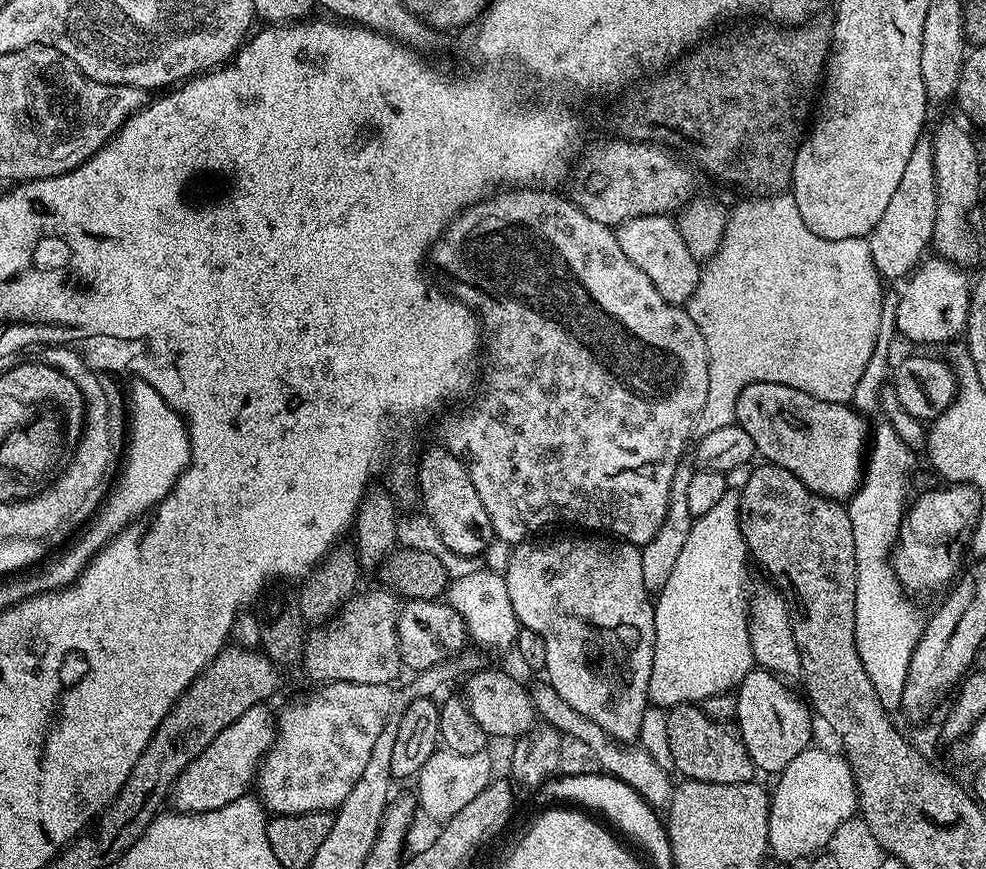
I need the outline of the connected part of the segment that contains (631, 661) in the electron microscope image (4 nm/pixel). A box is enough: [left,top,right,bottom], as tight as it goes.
[502,534,656,742]

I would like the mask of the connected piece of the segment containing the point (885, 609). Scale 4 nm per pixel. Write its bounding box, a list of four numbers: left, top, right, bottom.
[847,422,925,714]

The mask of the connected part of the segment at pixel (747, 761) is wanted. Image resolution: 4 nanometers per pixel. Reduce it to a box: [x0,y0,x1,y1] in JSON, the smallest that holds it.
[668,704,754,784]

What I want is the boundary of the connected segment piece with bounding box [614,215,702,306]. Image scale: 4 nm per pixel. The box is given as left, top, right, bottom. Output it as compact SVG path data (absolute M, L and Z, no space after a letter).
M671 215L630 218L615 225L614 231L618 246L622 246L622 254L626 254L626 258L630 258L630 262L634 262L650 282L654 282L658 294L671 304L687 305L700 281L702 264L690 254L677 221Z

